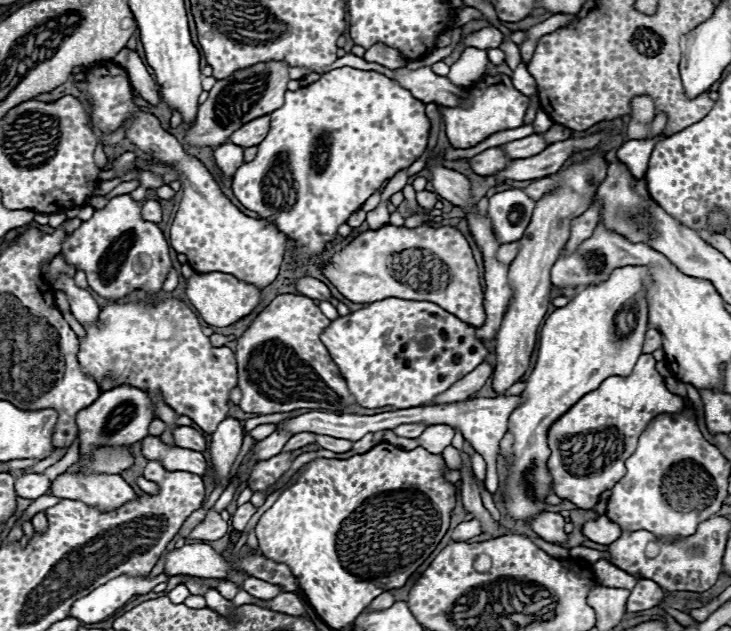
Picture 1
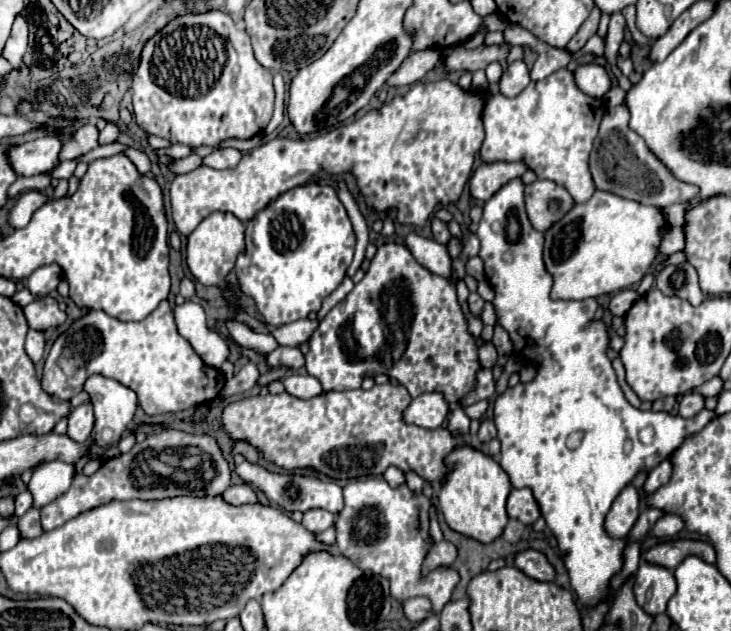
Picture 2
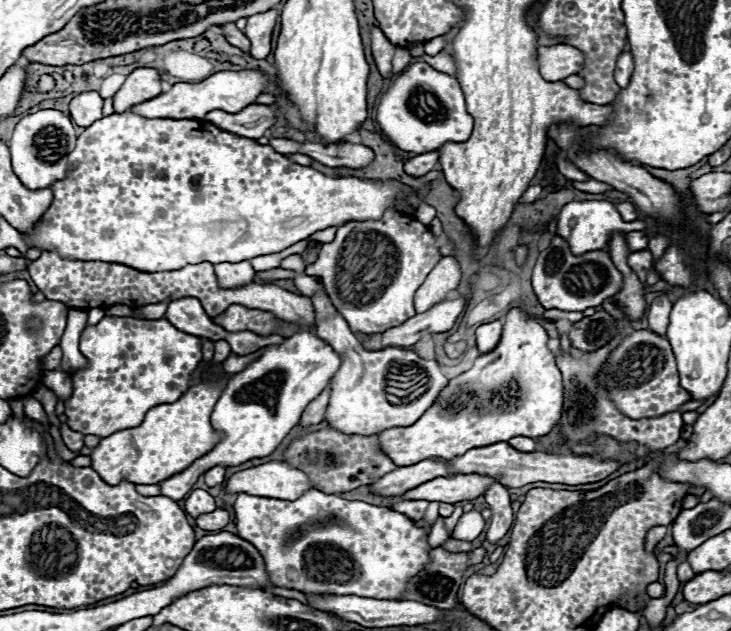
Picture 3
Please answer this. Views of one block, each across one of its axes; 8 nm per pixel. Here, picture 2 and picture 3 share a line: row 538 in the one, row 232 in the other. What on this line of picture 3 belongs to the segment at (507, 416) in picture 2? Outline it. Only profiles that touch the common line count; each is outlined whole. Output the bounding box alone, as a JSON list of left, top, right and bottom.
[558,200,644,254]

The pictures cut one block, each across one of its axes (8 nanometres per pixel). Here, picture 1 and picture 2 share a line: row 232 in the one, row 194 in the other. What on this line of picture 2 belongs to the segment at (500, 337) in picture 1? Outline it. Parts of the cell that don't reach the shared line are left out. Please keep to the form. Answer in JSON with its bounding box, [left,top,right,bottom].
[524,180,574,232]

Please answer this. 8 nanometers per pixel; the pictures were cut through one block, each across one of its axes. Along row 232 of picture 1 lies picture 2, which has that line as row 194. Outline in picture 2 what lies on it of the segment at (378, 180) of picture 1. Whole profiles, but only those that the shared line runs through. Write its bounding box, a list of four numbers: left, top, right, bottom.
[236,184,356,326]

